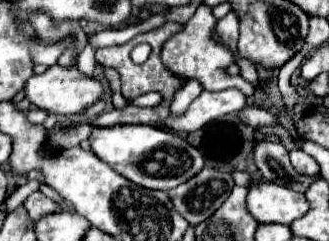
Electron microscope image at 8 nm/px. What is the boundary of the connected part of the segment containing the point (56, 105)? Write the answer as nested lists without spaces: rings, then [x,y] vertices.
[[[52,65],[52,67],[48,67],[48,71],[44,71],[40,75],[32,75],[28,79],[28,83],[24,85],[24,97],[32,105],[46,109],[48,113],[72,115],[72,113],[80,113],[84,107],[98,101],[102,97],[102,85],[94,77],[82,75],[78,71],[78,67],[66,69],[66,67],[60,67],[60,65]]]

